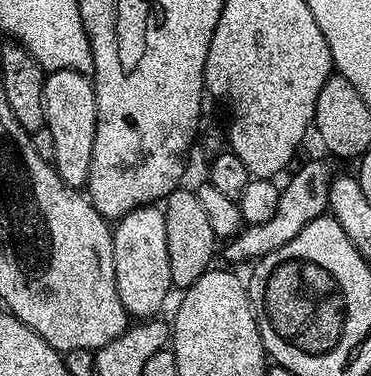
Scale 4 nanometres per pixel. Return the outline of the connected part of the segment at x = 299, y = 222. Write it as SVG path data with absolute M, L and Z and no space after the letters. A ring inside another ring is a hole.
M311 159L308 163L297 167L290 172L291 180L287 184L285 182L282 184L277 201L277 213L273 213L273 217L269 217L269 221L244 226L239 234L226 240L224 247L227 248L224 251L222 248L222 258L224 255L231 263L248 262L247 264L250 264L256 257L273 253L277 249L281 249L281 245L289 245L289 241L293 241L293 237L297 237L297 233L301 233L301 229L305 229L305 225L309 225L309 221L325 214L328 210L329 185L333 178L333 170L331 171L329 164L322 163L319 159Z

